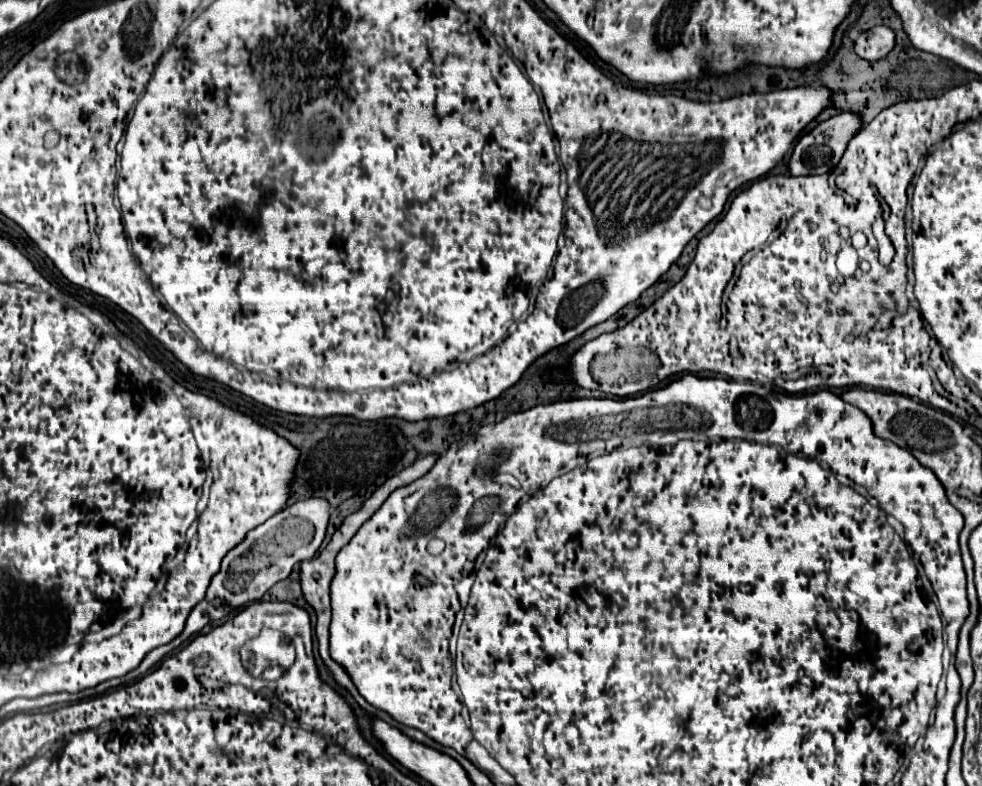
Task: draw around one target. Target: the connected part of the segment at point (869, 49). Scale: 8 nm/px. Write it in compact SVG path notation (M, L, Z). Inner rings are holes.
M875 26L867 32L861 32L859 38L853 44L853 50L859 58L875 62L881 60L885 54L889 54L889 48L893 48L895 34L887 26Z

